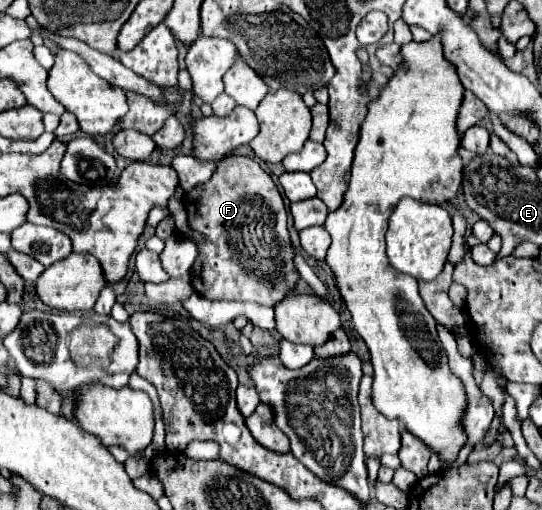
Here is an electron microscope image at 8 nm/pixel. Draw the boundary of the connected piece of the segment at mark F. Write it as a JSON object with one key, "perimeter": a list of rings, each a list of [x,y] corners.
{"perimeter":[[[243,156],[225,158],[211,180],[195,186],[183,198],[183,202],[189,216],[189,226],[207,236],[205,242],[197,242],[199,256],[191,272],[195,292],[209,300],[239,300],[275,306],[289,290],[295,288],[299,272],[293,266],[293,248],[287,232],[287,212],[283,208],[283,198],[273,178],[255,160]]]}

